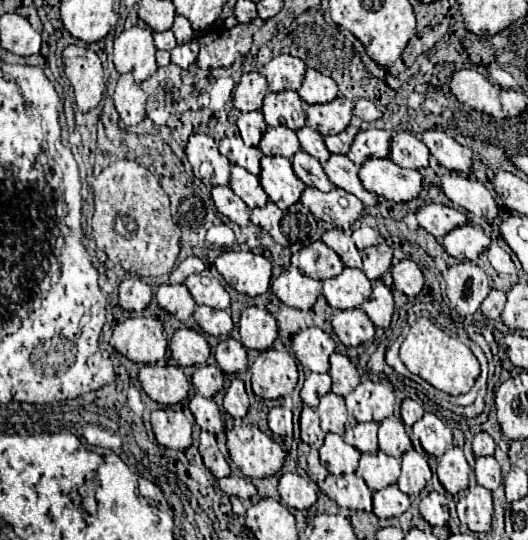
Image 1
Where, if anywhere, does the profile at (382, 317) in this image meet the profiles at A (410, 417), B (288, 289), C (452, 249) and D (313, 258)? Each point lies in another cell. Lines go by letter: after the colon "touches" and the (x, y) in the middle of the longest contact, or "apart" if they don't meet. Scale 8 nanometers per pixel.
A: apart
B: apart
C: apart
D: apart

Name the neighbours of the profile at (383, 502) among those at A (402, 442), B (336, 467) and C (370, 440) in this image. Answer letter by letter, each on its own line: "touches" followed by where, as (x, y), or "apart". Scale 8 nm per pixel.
A: apart
B: apart
C: apart

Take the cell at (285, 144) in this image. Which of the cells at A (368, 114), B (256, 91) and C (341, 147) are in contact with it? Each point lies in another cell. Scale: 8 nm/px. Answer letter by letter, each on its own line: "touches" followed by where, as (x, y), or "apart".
A: apart
B: apart
C: apart

